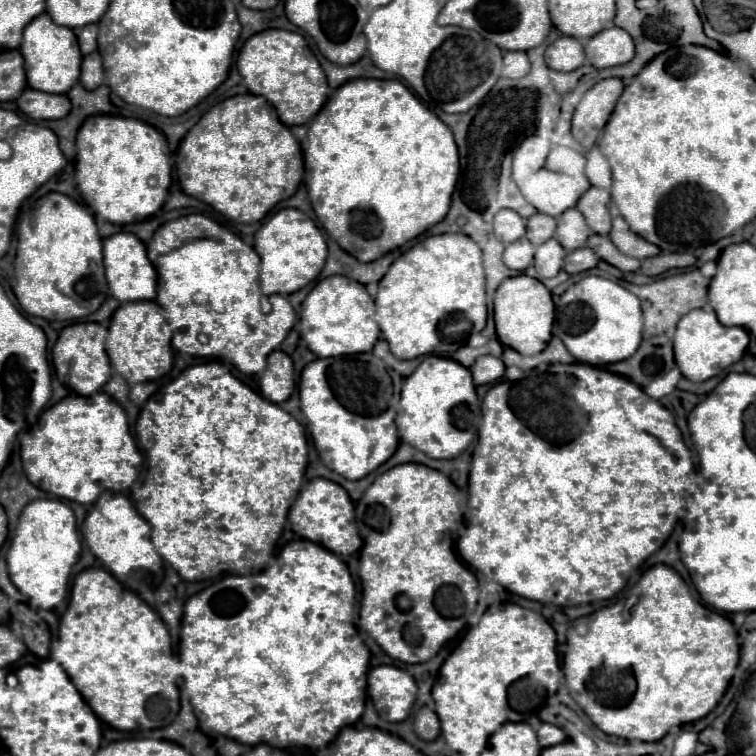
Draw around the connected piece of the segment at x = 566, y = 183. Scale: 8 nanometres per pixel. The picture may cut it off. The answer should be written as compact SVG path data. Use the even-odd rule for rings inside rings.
M531 134L519 142L513 154L513 172L511 178L515 180L521 194L527 198L529 204L533 204L539 212L549 216L559 216L565 210L573 208L577 204L577 198L589 190L589 180L585 176L585 156L573 148L565 148L559 144L553 144L549 140L539 140L539 136ZM535 144L541 148L535 158Z

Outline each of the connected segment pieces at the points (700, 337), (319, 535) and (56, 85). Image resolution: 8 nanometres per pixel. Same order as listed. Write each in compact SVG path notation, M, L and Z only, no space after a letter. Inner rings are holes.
M697 308L679 320L675 340L673 340L673 350L675 350L677 368L681 370L681 374L689 378L691 382L705 382L721 374L725 368L729 368L737 360L741 360L741 356L747 350L747 344L749 344L749 334L743 328L721 326L713 310Z
M315 478L301 486L291 512L289 512L291 528L297 536L317 542L319 546L331 550L337 556L347 556L361 550L363 540L353 524L353 502L349 494L335 482L325 478Z
M45 12L33 18L33 22L29 22L23 32L23 44L19 50L25 58L25 74L29 88L51 94L67 94L69 88L79 80L83 54L79 50L75 32L65 26L57 26Z

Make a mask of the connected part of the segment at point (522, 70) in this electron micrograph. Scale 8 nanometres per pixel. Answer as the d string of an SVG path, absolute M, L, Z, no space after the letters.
M507 50L503 56L503 74L507 78L521 78L529 72L529 58L525 52Z

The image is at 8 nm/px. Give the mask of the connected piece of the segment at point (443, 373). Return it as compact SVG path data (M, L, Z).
M427 356L411 376L405 378L395 418L399 438L429 458L449 460L459 456L475 438L481 408L469 368L443 356Z

